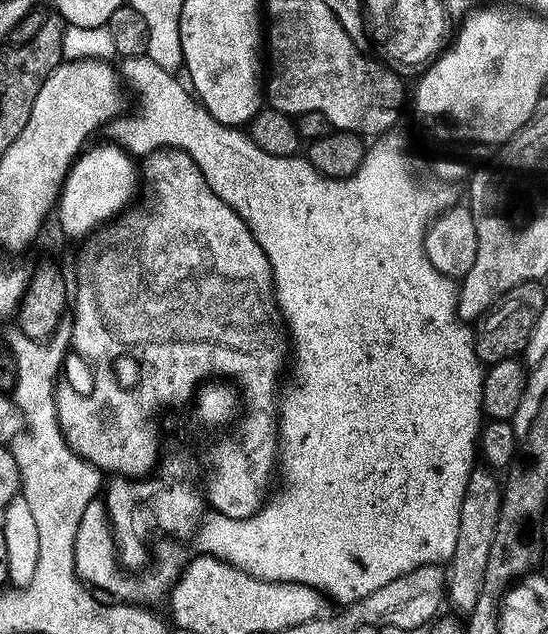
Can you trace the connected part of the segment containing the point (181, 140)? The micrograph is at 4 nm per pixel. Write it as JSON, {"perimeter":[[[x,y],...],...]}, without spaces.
{"perimeter":[[[128,61],[122,67],[122,79],[125,84],[128,83],[136,90],[136,95],[140,98],[141,107],[137,109],[136,115],[128,115],[129,113],[121,114],[119,117],[111,120],[110,128],[112,127],[111,138],[119,143],[129,155],[133,157],[143,157],[154,153],[161,149],[175,149],[177,151],[185,151],[194,161],[194,165],[198,165],[198,169],[202,173],[202,177],[206,177],[206,185],[210,185],[210,189],[214,189],[214,193],[218,193],[218,197],[222,197],[222,201],[226,201],[226,205],[230,205],[236,212],[243,217],[246,225],[250,229],[250,233],[254,233],[254,237],[258,241],[258,245],[262,245],[262,253],[266,253],[266,257],[270,261],[270,269],[274,277],[274,285],[276,286],[276,300],[280,306],[280,312],[284,314],[284,321],[290,336],[290,371],[292,367],[292,387],[285,386],[278,395],[278,406],[280,408],[280,454],[278,456],[278,486],[264,500],[264,504],[258,509],[258,513],[254,513],[245,519],[235,519],[234,517],[222,517],[215,513],[208,513],[203,516],[202,522],[196,528],[194,542],[196,542],[196,551],[202,555],[210,555],[214,559],[221,559],[223,563],[228,563],[231,567],[242,569],[246,573],[250,573],[254,577],[258,577],[262,581],[270,581],[271,583],[297,583],[298,585],[310,585],[314,589],[324,592],[329,600],[344,603],[340,605],[351,605],[357,603],[362,597],[366,597],[370,593],[374,593],[374,589],[382,589],[382,585],[390,585],[390,581],[394,581],[394,577],[402,577],[406,573],[410,573],[414,569],[418,569],[422,565],[444,565],[449,562],[452,554],[455,551],[455,546],[458,540],[459,529],[459,513],[462,510],[463,494],[466,493],[468,478],[474,472],[472,458],[477,458],[478,455],[478,440],[482,428],[482,385],[484,384],[485,364],[481,363],[476,355],[476,336],[473,328],[469,326],[465,320],[461,319],[456,314],[456,301],[458,298],[458,287],[453,279],[446,277],[442,273],[438,273],[438,269],[434,269],[434,265],[430,265],[430,257],[426,257],[426,249],[424,248],[424,238],[428,232],[428,226],[437,219],[443,211],[447,211],[449,207],[457,202],[455,186],[449,185],[444,181],[435,181],[436,183],[419,183],[412,176],[412,159],[408,156],[408,151],[404,148],[404,139],[399,135],[399,130],[393,129],[379,137],[373,138],[367,144],[364,160],[362,165],[351,175],[345,179],[331,179],[322,173],[318,173],[318,169],[314,169],[314,165],[308,163],[307,158],[297,157],[296,155],[287,155],[286,157],[274,157],[274,153],[266,153],[266,149],[258,149],[258,145],[254,145],[252,136],[245,133],[239,127],[228,127],[224,123],[220,123],[212,114],[206,110],[199,101],[194,98],[193,92],[189,90],[183,82],[182,84],[176,80],[177,76],[171,71],[162,69],[159,65],[154,65],[147,61]]]}

